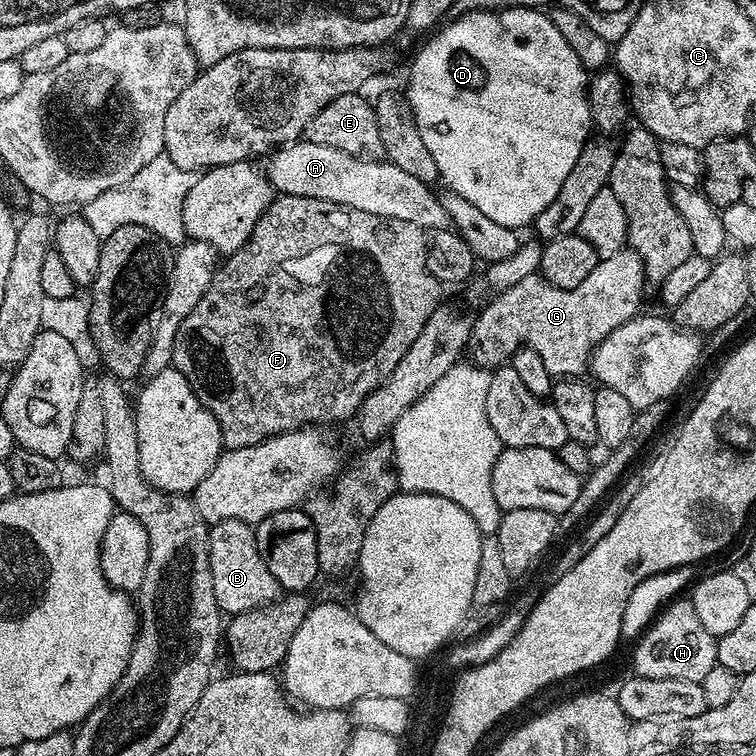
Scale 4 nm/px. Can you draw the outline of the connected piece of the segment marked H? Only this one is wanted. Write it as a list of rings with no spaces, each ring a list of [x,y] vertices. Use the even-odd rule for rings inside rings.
[[[682,599],[669,603],[635,641],[636,653],[632,656],[635,675],[646,678],[686,678],[686,682],[700,682],[717,664],[716,640],[706,626],[702,626],[698,614],[694,614],[692,603]]]

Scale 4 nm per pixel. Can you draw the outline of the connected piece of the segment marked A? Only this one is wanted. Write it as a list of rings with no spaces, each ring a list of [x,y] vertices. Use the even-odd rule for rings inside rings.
[[[307,138],[277,147],[268,158],[266,175],[277,193],[285,196],[322,198],[335,204],[344,204],[348,208],[366,210],[370,214],[402,218],[406,222],[414,222],[425,230],[449,227],[450,219],[446,210],[442,210],[439,195],[435,191],[432,193],[432,188],[427,183],[414,178],[414,174],[406,174],[406,170],[398,170],[396,164],[389,164],[383,159],[355,156],[349,152],[334,150],[334,146],[315,144]]]

